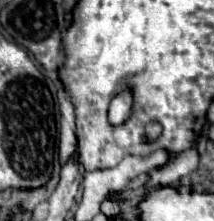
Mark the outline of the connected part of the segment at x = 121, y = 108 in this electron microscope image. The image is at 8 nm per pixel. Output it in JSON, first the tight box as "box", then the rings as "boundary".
{"box":[108,89,134,125],"boundary":[[[124,89],[120,93],[116,93],[110,101],[110,107],[108,107],[108,121],[110,125],[124,125],[130,115],[132,115],[132,105],[134,105],[134,99],[132,99],[132,91],[130,89]]]}

